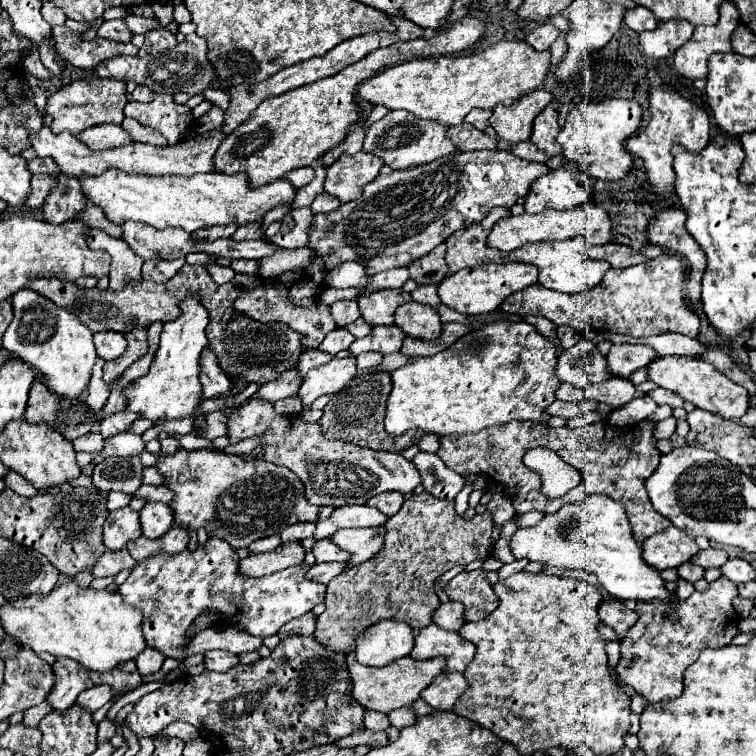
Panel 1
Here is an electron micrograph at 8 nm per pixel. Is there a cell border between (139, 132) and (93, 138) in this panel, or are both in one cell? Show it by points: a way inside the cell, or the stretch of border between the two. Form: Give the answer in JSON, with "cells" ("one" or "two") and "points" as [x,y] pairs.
{"cells":"two","points":[[122,125],[125,128],[125,131],[128,131],[129,135],[134,139],[134,142]]}

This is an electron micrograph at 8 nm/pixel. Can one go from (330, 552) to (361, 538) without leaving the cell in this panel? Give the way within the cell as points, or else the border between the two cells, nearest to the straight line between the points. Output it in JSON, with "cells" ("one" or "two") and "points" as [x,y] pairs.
{"cells":"two","points":[[331,538],[333,543],[336,543],[340,548],[344,548],[344,550],[351,554],[351,558],[347,562]]}

